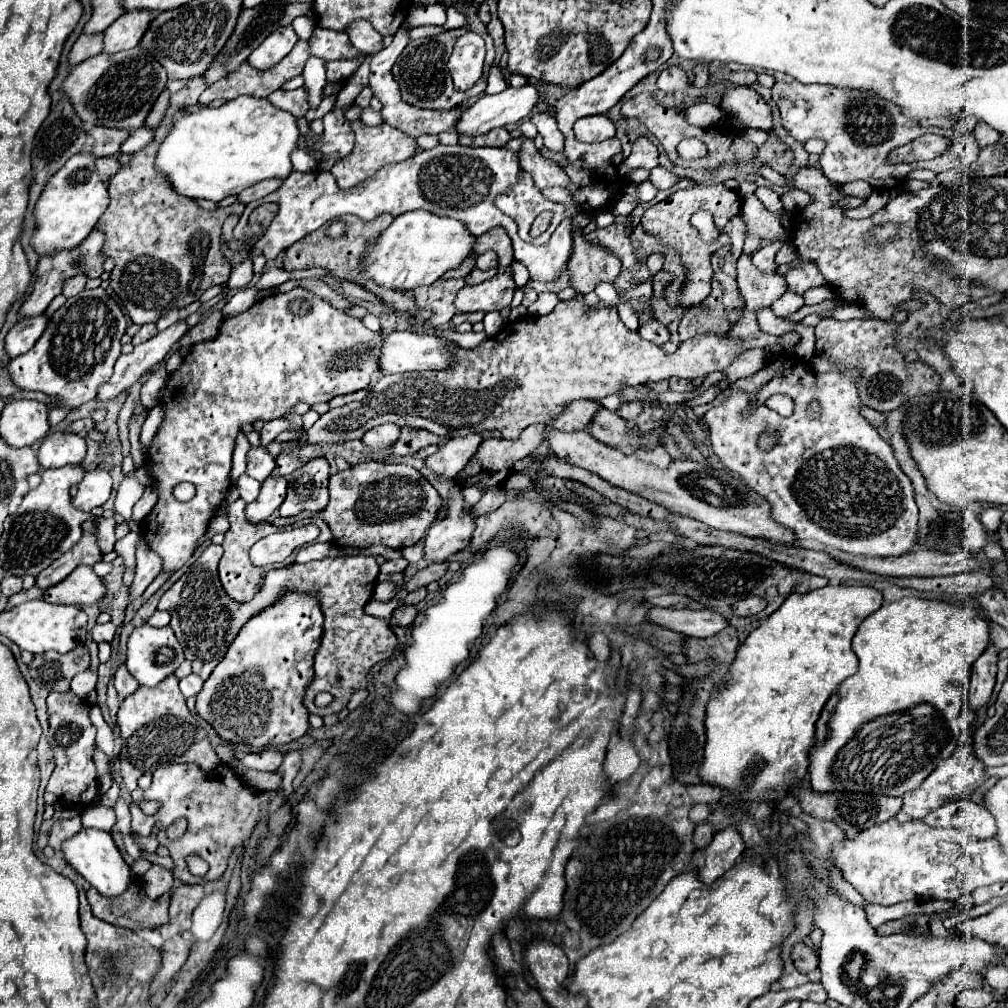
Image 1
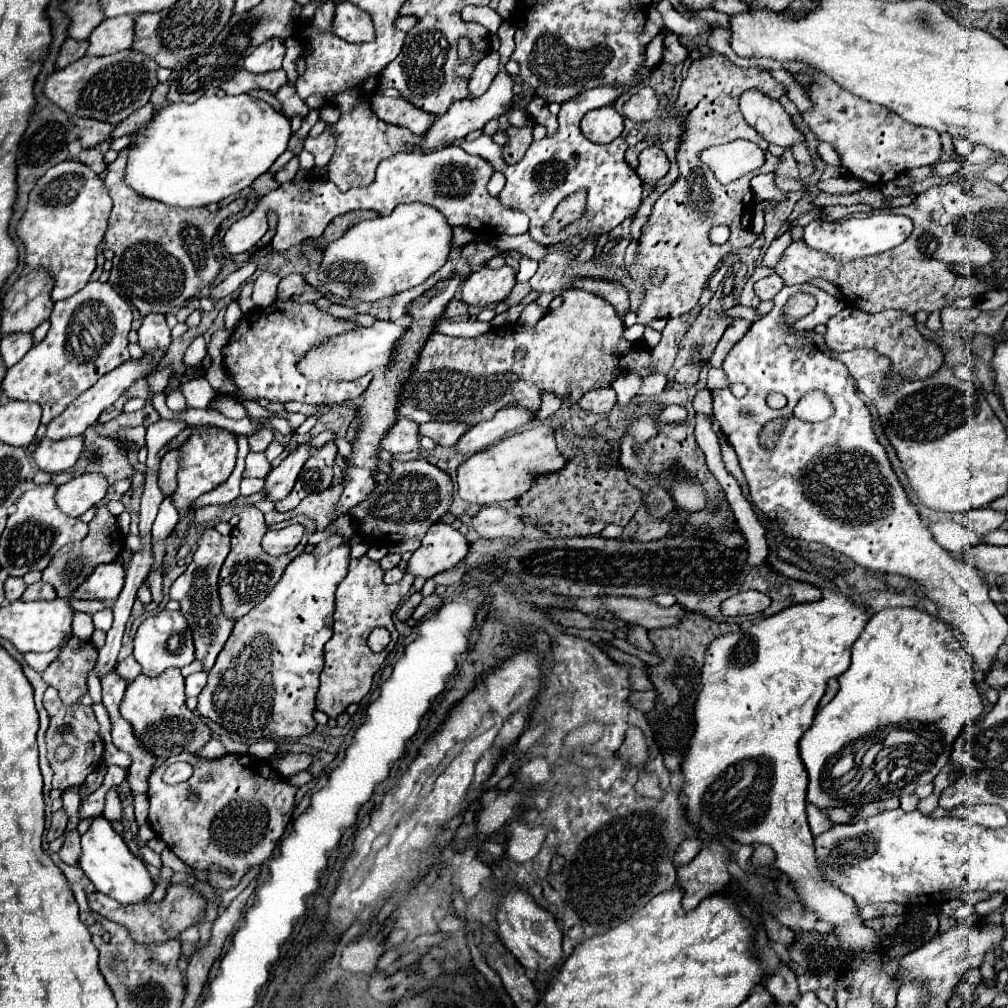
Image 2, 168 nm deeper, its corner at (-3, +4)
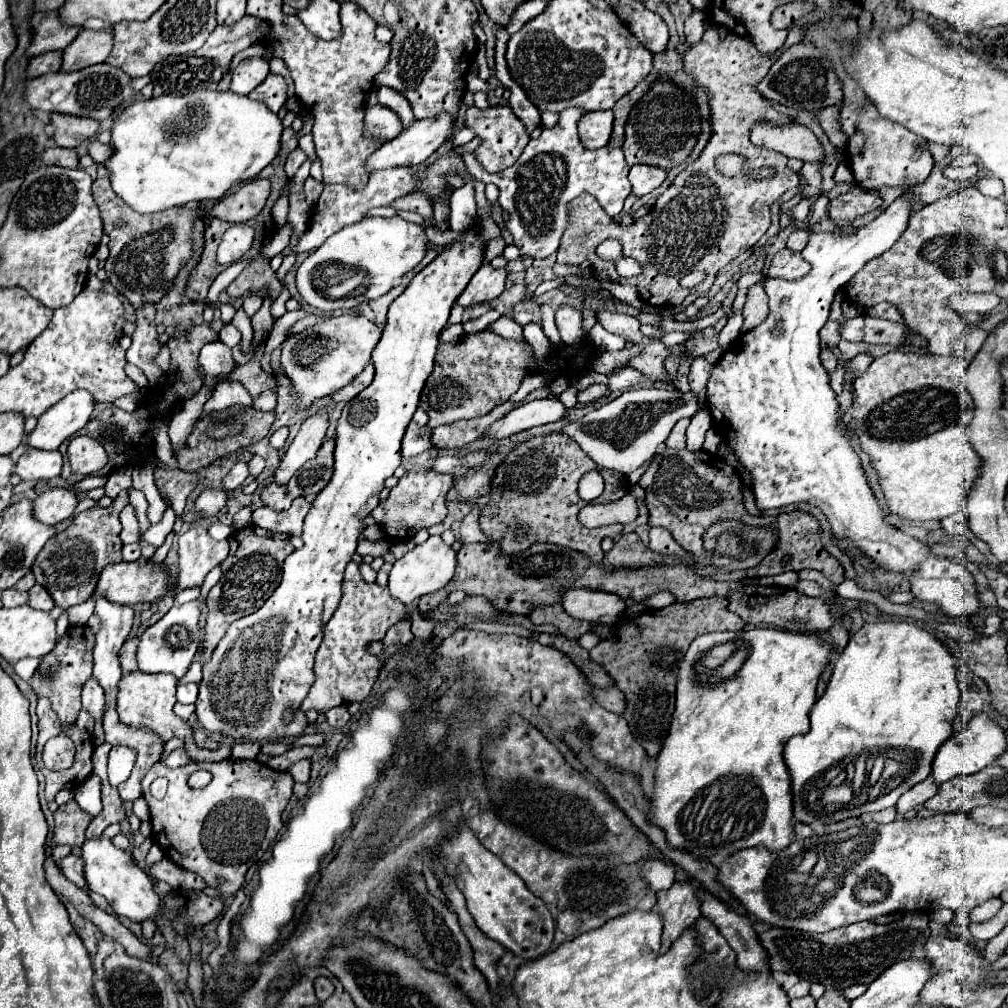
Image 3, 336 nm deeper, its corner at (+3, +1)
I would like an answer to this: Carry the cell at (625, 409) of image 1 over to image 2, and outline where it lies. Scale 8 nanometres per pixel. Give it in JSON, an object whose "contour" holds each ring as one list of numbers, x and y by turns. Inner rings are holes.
{"contour":[[668,405,662,411,660,421,662,423,682,423,682,421,686,421,686,417,688,417,688,411,682,405]]}

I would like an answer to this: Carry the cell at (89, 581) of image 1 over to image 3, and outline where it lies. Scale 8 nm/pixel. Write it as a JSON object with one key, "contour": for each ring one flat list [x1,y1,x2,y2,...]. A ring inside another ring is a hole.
{"contour":[[118,562,102,570,94,598,102,596,114,604,134,606,138,602,154,602,164,596,168,574,162,564,150,562]]}

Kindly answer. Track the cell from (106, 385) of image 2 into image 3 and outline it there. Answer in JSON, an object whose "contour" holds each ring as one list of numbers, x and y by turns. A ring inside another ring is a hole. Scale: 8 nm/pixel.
{"contour":[[70,392,70,396,54,404,46,416,38,418,38,426,28,436,28,446,38,450,56,450,66,438,86,426,86,422,92,418,94,404,96,400,92,392]]}

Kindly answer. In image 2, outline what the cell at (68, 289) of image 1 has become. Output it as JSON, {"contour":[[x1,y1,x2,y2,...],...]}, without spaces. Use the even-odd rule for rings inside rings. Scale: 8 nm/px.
{"contour":[[62,161,36,181,26,213,16,225,16,235,26,247,26,267,46,267,54,277,52,301,68,299,90,281,96,267,96,247,106,233,110,211,112,199,102,179,78,161],[46,187,52,191,52,197,44,197]]}

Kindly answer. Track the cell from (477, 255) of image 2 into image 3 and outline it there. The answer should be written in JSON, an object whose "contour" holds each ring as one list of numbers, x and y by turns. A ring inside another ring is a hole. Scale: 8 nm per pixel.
{"contour":[[498,238,498,240,490,240,490,242,486,242,486,246,484,246,484,262,490,262,494,256,500,256,502,250,504,250,504,246,506,246,504,238]]}

